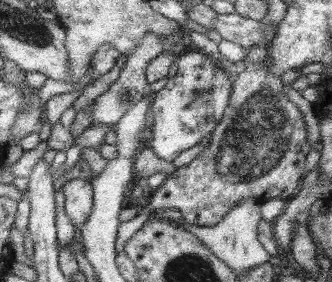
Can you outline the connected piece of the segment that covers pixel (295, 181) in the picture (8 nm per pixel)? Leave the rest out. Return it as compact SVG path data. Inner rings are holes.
M267 23L261 25L263 39L253 47L245 49L245 59L241 61L241 73L233 77L233 89L229 107L225 111L223 121L209 133L207 147L187 165L175 169L173 175L165 177L161 187L153 191L153 197L147 201L147 209L177 209L181 219L189 225L197 227L213 227L223 221L223 217L239 205L243 199L255 199L259 205L269 199L291 201L303 187L303 179L307 177L307 165L311 157L311 129L307 129L307 117L303 117L303 109L287 97L287 83L283 83L279 73L271 71L269 49L271 41L277 37L277 25Z

